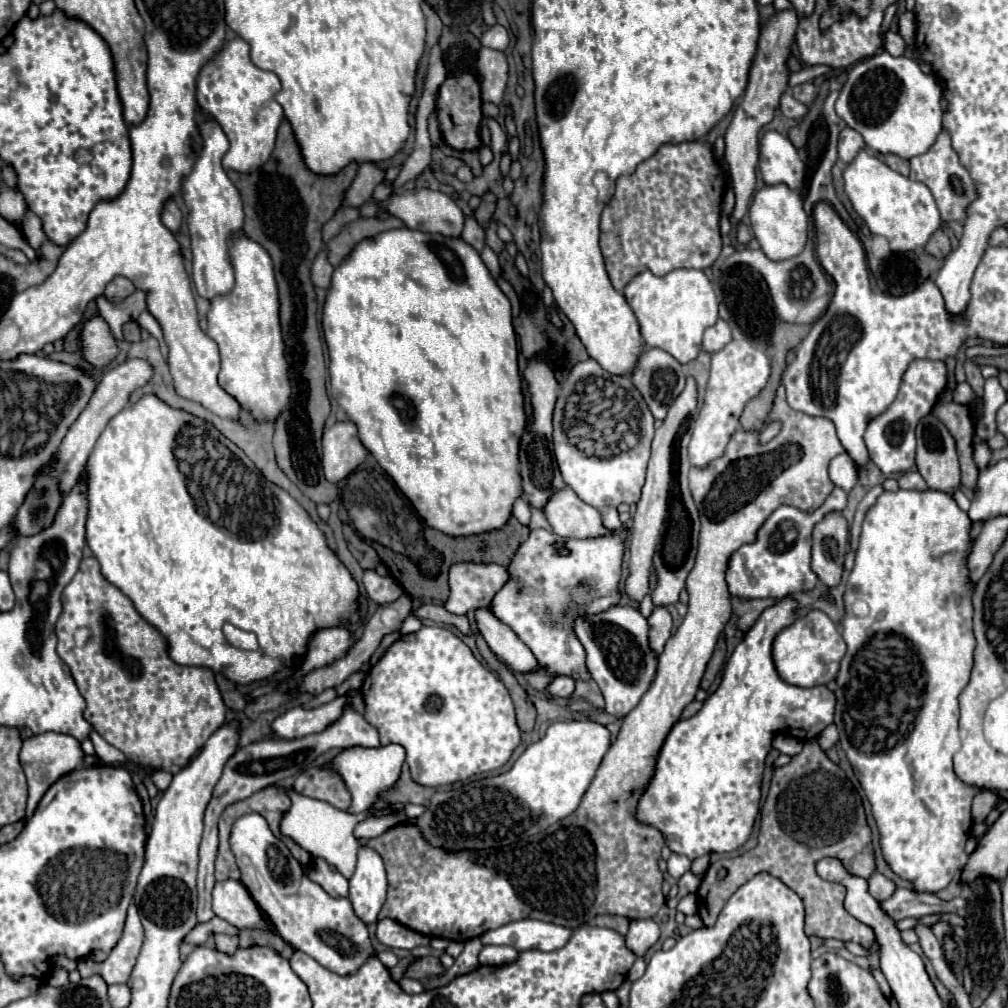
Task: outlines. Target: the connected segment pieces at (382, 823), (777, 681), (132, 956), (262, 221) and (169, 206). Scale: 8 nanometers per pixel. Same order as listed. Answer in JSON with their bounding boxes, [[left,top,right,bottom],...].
[[354,813,416,839],[634,597,836,859],[80,905,144,985],[230,121,358,503],[162,199,182,231]]

